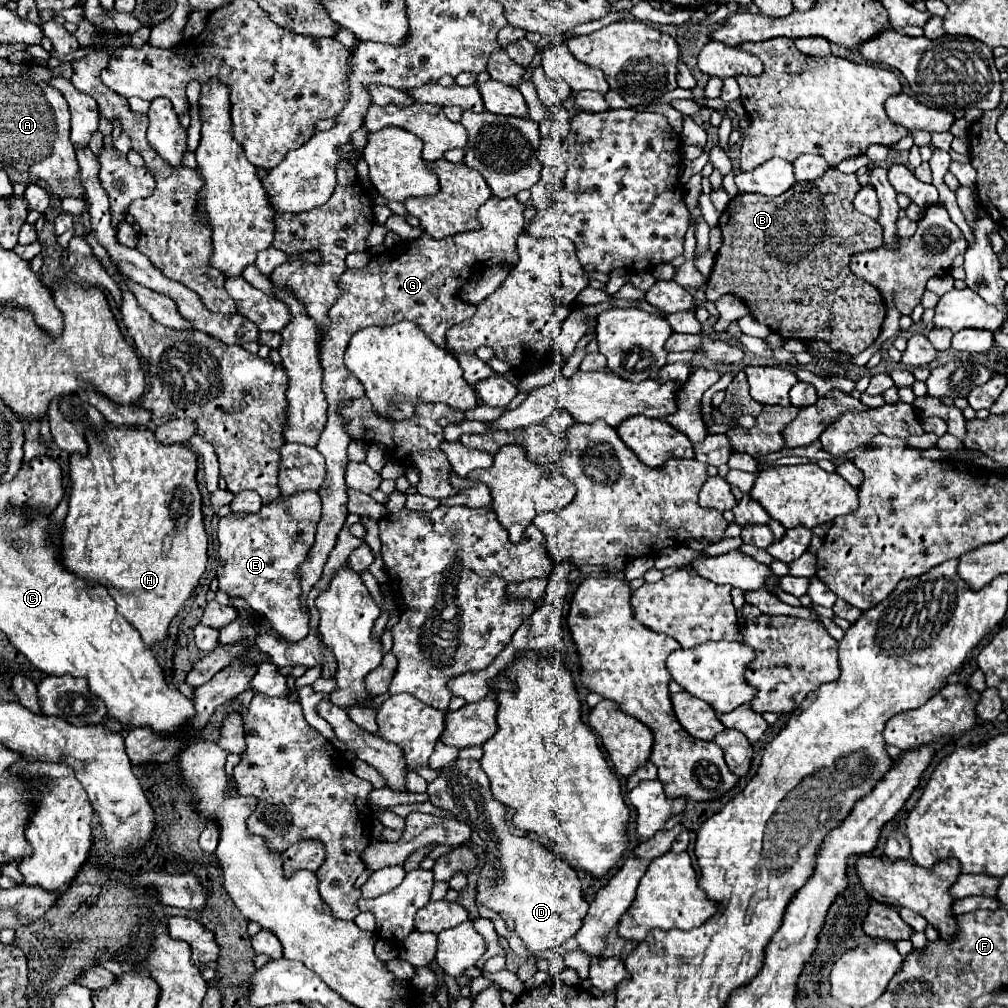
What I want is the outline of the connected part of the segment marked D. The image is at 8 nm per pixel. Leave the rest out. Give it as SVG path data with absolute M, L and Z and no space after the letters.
M458 759L450 763L438 779L428 783L428 793L436 807L448 809L464 823L468 821L470 827L486 841L486 859L476 883L476 903L494 913L510 915L516 923L516 935L530 953L556 949L582 927L588 903L582 895L576 871L538 841L510 833L504 823L506 807L490 795L488 775L482 771L478 761Z

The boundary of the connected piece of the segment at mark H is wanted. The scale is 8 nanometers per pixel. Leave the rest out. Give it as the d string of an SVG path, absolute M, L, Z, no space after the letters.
M110 425L106 433L98 435L86 435L86 441L90 445L88 455L78 455L74 453L70 457L70 501L68 501L68 515L64 519L64 531L62 531L62 547L60 547L60 565L68 567L70 573L82 573L82 579L94 581L98 585L104 585L108 593L114 597L118 605L118 613L128 619L128 623L138 629L140 637L144 639L146 647L152 647L166 639L168 635L168 625L170 621L178 615L178 611L184 607L184 603L192 597L194 587L198 585L200 577L206 571L208 563L208 535L204 529L204 519L202 519L202 497L196 485L196 453L190 447L182 445L162 445L156 441L154 431L146 427L116 427Z

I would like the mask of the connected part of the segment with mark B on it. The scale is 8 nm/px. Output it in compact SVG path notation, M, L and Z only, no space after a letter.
M832 167L814 183L794 183L790 191L766 199L758 193L738 193L722 213L718 225L722 229L722 247L716 253L716 265L706 287L706 301L718 301L722 295L740 297L754 319L766 323L774 333L784 339L798 341L824 341L834 351L858 355L868 349L880 335L886 305L882 295L870 283L850 273L850 257L858 251L876 249L884 245L882 227L878 221L858 213L852 205L860 183L856 175L846 175Z

